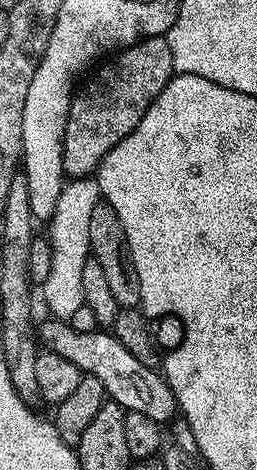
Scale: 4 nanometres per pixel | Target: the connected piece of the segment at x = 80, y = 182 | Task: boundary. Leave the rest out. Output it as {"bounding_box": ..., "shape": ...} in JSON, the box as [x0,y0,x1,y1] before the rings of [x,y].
{"bounding_box":[42,178,102,322],"shape":[[[74,178],[63,183],[62,193],[56,202],[56,214],[48,221],[50,227],[50,249],[48,255],[51,258],[51,268],[45,273],[46,281],[42,284],[42,296],[46,299],[46,308],[55,320],[69,322],[72,314],[84,305],[84,290],[80,286],[80,274],[84,274],[84,262],[91,259],[90,239],[88,238],[88,226],[92,222],[92,210],[102,200],[102,191],[94,178]]]}

